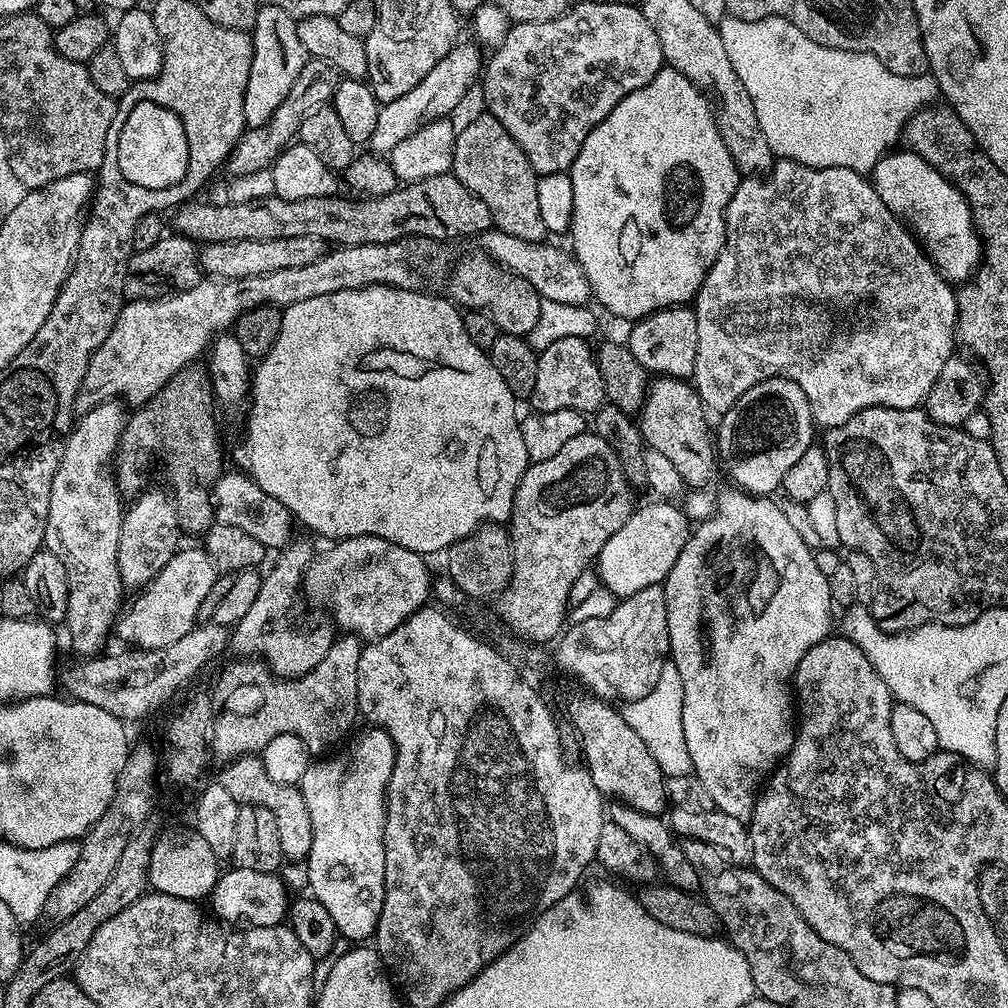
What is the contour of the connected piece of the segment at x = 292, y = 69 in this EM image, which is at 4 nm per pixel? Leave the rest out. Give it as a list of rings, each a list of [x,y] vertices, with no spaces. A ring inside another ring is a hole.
[[[268,2],[268,5],[265,3],[258,10],[256,21],[250,30],[252,61],[244,99],[244,122],[248,128],[261,128],[274,114],[274,110],[278,110],[282,98],[290,94],[290,86],[294,86],[294,78],[302,74],[302,66],[310,58],[302,42],[298,42],[296,22],[297,17],[282,10],[275,2]]]

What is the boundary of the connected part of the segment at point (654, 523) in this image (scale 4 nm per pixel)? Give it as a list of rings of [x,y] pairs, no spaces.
[[[652,502],[656,504],[644,504],[635,509],[631,518],[624,523],[624,528],[618,530],[614,538],[608,540],[606,546],[602,546],[600,555],[594,561],[594,569],[599,576],[599,583],[608,588],[617,598],[633,596],[638,590],[646,590],[648,584],[663,585],[664,579],[670,574],[674,562],[678,562],[678,554],[686,546],[690,535],[690,521],[685,515],[683,507],[672,502]]]

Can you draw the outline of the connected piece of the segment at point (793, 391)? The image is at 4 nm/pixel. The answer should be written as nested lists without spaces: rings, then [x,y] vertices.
[[[775,376],[766,382],[758,382],[758,386],[750,386],[730,410],[719,417],[720,429],[715,429],[714,445],[718,464],[728,471],[728,476],[733,485],[750,496],[763,496],[765,498],[773,495],[772,491],[779,489],[786,478],[786,470],[802,458],[806,449],[813,447],[812,428],[814,421],[810,402],[806,394],[802,394],[802,386],[798,382],[788,380],[784,376]]]

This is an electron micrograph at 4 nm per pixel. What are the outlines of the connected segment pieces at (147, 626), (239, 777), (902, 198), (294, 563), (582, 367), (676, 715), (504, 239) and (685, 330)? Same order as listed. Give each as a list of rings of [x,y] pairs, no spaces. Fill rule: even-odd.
[[[181,547],[170,558],[170,562],[166,562],[166,566],[158,575],[156,575],[150,583],[145,584],[143,588],[135,593],[136,596],[132,600],[132,604],[128,603],[117,613],[114,622],[115,635],[130,643],[133,649],[147,650],[149,648],[165,648],[174,642],[178,642],[178,638],[182,638],[190,629],[197,627],[198,620],[196,615],[199,614],[200,608],[205,607],[205,600],[210,594],[210,588],[214,584],[218,573],[212,559],[208,557],[208,553],[203,547],[196,548]]]
[[[256,754],[240,756],[236,760],[229,760],[218,776],[218,783],[230,793],[237,804],[257,804],[266,806],[270,814],[274,814],[274,822],[278,822],[278,838],[282,841],[282,854],[288,862],[307,861],[310,854],[310,846],[314,842],[314,830],[312,829],[312,809],[307,795],[299,791],[297,785],[282,785],[274,782],[266,774],[261,757]]]
[[[911,150],[889,151],[872,167],[870,183],[878,198],[916,237],[945,280],[959,286],[972,279],[982,263],[982,241],[972,224],[968,200],[939,170]]]
[[[293,539],[284,545],[279,552],[272,568],[261,577],[258,595],[254,598],[253,605],[250,606],[249,613],[240,619],[236,625],[233,625],[229,645],[236,647],[236,654],[240,656],[261,656],[268,667],[276,676],[284,679],[292,679],[294,677],[305,676],[316,665],[320,665],[326,654],[329,653],[330,646],[336,639],[335,629],[329,624],[318,624],[314,628],[298,628],[292,624],[290,616],[296,596],[299,597],[300,589],[303,583],[303,572],[308,567],[309,561],[314,555],[314,547],[306,540]],[[276,660],[288,660],[288,664],[284,664],[284,668],[280,668],[280,664],[276,664]]]
[[[583,336],[558,338],[550,346],[539,349],[538,378],[534,378],[534,390],[530,397],[531,406],[537,412],[574,410],[585,414],[595,413],[606,397],[602,386],[602,374],[598,374],[593,345]]]
[[[666,662],[655,688],[642,698],[627,701],[622,711],[626,722],[630,722],[630,730],[646,742],[654,762],[658,762],[665,777],[687,776],[692,772],[690,750],[686,750],[686,736],[682,734],[682,682],[673,664]]]
[[[489,230],[481,232],[478,237],[479,247],[497,260],[503,268],[526,278],[534,286],[534,290],[545,300],[566,302],[570,306],[587,305],[593,299],[592,287],[582,270],[582,266],[571,251],[563,252],[549,242],[522,242],[522,238],[514,238],[505,232]]]
[[[691,307],[663,308],[635,321],[629,328],[632,329],[629,330],[628,337],[626,337],[628,349],[630,354],[634,354],[634,358],[638,358],[638,362],[644,367],[645,372],[655,374],[657,377],[673,376],[676,380],[688,380],[692,377],[694,362],[698,358],[698,318]]]

